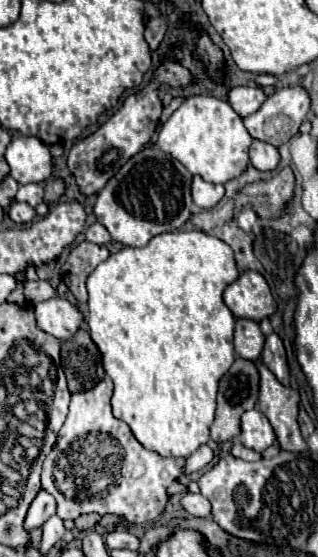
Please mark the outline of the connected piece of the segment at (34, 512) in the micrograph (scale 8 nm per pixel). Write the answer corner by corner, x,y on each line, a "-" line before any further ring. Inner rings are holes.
40,491
36,495
36,499
32,501
30,509
28,509
28,515
26,515
26,523
24,527
30,531
34,527
40,527
48,517
52,517
56,513
56,501
54,497
48,493
48,491

